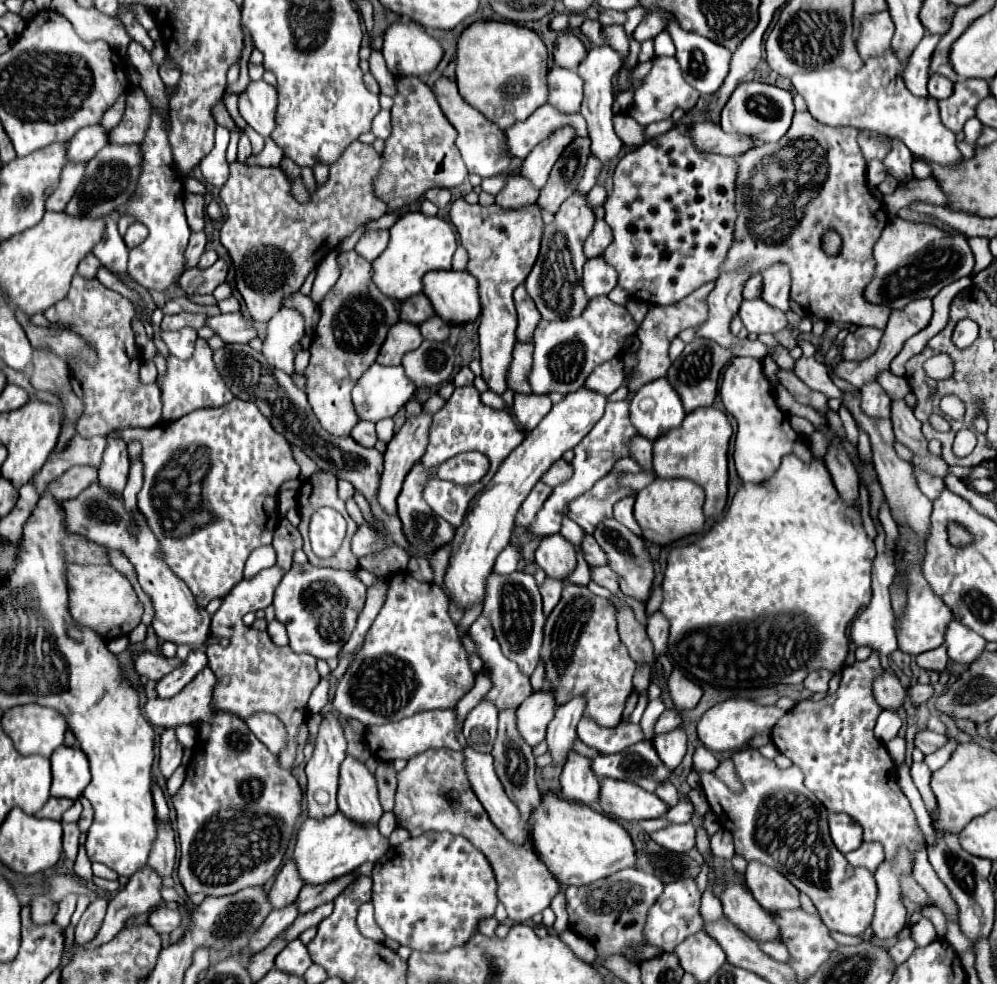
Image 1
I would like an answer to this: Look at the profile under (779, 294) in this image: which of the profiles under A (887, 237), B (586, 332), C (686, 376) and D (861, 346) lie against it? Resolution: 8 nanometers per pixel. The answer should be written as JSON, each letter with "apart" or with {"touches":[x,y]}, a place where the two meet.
{"A":"apart","B":"apart","C":"apart","D":"apart"}

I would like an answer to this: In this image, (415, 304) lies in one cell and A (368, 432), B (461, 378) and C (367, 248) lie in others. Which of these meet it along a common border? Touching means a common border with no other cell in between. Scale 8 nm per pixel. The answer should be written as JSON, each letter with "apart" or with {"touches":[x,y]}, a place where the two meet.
{"A":"apart","B":"apart","C":"apart"}

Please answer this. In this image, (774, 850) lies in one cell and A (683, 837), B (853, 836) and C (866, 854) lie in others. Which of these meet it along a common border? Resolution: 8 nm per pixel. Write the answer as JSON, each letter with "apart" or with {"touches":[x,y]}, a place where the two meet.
{"A":"apart","B":{"touches":[831,838]},"C":{"touches":[858,866]}}

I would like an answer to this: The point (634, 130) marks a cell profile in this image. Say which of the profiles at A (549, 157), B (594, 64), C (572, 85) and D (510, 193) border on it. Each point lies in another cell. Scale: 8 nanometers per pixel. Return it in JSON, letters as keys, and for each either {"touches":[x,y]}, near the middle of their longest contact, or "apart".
{"A":"apart","B":{"touches":[615,132]},"C":"apart","D":"apart"}

